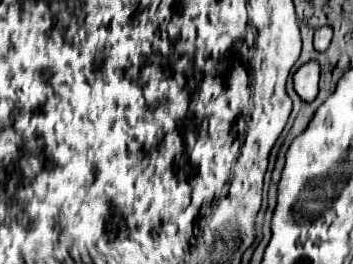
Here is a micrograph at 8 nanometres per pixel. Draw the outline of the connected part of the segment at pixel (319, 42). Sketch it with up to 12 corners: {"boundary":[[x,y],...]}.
{"boundary":[[331,27],[315,31],[313,49],[325,51],[331,43]]}

